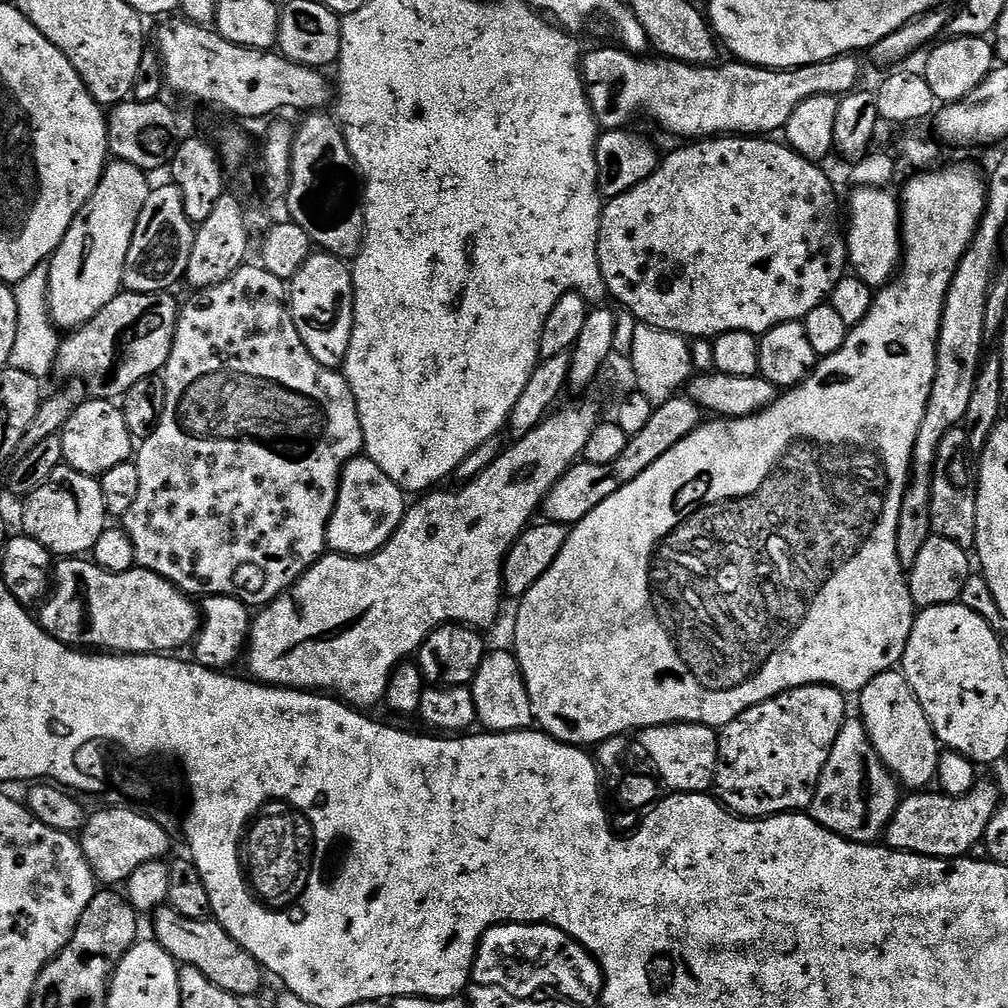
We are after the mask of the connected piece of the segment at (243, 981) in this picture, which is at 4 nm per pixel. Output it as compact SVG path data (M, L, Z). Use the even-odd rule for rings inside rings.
M165 906L156 909L151 920L152 928L156 931L156 943L176 959L177 965L189 964L202 970L202 974L206 974L206 978L210 978L214 986L222 986L222 990L238 998L245 998L244 996L254 995L259 990L260 983L266 980L259 962L221 924L217 924L215 919L182 918L182 914Z

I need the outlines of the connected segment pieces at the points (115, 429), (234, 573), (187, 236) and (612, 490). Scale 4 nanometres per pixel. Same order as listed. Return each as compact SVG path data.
M85 399L64 423L59 437L64 451L63 463L87 476L99 478L106 470L129 463L134 456L134 441L130 430L126 430L124 409L111 400Z
M248 262L230 278L226 278L226 282L193 291L191 295L178 308L170 358L168 365L162 369L162 418L150 438L142 441L135 453L138 498L134 498L134 506L126 510L122 527L134 546L137 565L166 578L189 597L229 596L238 598L249 606L263 606L276 599L280 593L289 591L296 579L325 555L328 542L326 530L340 489L340 475L355 456L361 455L364 446L358 406L348 379L337 369L314 362L310 350L306 350L306 342L298 338L298 330L294 330L294 322L288 312L285 281L274 278L274 274L270 274L265 268Z
M171 182L153 187L152 193L146 198L146 206L142 206L142 214L138 214L138 226L134 230L134 238L130 242L130 250L124 263L123 287L129 292L163 292L175 289L176 283L184 280L184 271L190 258L194 226L186 218L186 210L182 206L180 191Z
M673 398L664 404L655 405L650 414L650 422L646 422L646 426L638 430L638 434L628 437L626 450L622 450L622 454L618 454L614 462L605 464L577 462L564 471L560 481L544 496L543 519L553 524L571 526L586 518L586 514L590 514L594 506L606 502L606 498L622 490L626 482L634 482L634 478L638 478L642 470L654 466L654 462L658 462L658 458L666 454L666 450L673 448L693 428L700 427L701 423L702 409L693 400Z

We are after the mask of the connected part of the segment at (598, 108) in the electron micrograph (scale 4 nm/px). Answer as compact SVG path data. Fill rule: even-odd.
M619 46L583 53L584 92L601 129L620 130L627 120L644 115L653 116L676 136L688 136L684 138L716 138L721 134L760 138L783 130L798 102L815 96L839 98L853 91L860 80L859 59L852 54L801 68L759 68L743 62L703 68L677 60L644 59L648 58Z

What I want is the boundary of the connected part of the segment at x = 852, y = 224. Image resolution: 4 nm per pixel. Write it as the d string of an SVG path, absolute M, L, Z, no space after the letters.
M856 188L853 193L848 200L848 228L846 224L848 263L857 278L879 290L897 275L902 260L898 200L882 188Z

